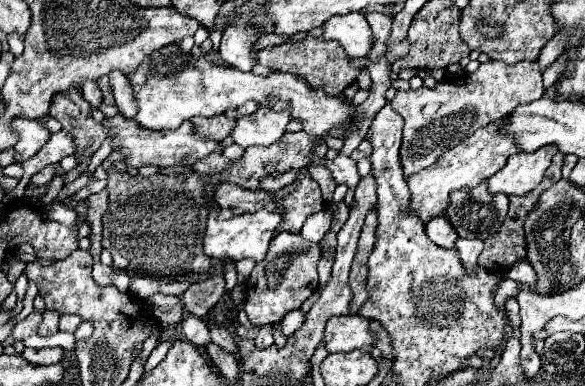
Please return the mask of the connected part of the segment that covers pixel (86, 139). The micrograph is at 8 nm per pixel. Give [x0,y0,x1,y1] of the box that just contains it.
[49,89,107,165]

